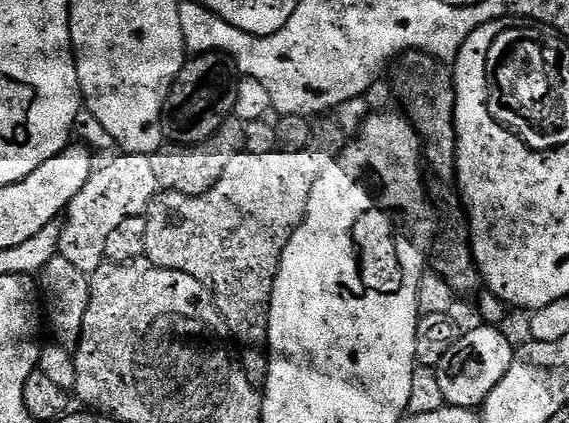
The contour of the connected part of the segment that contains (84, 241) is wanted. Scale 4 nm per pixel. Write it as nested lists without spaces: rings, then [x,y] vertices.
[[[118,154],[107,168],[99,167],[95,171],[84,190],[76,194],[66,209],[58,247],[60,255],[68,258],[68,262],[72,262],[72,266],[77,266],[81,272],[89,274],[96,271],[106,260],[106,247],[112,230],[116,230],[126,216],[143,215],[159,192],[150,157]]]

